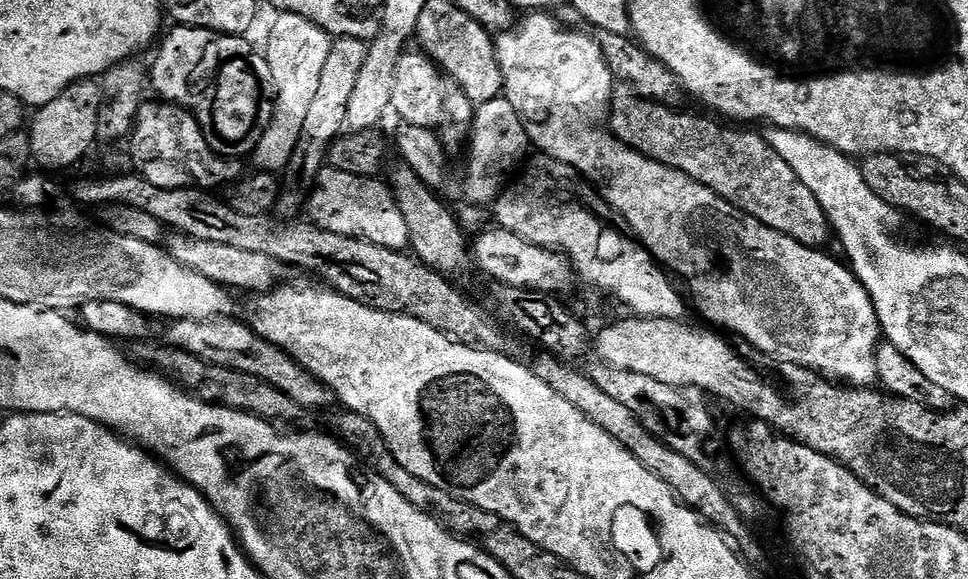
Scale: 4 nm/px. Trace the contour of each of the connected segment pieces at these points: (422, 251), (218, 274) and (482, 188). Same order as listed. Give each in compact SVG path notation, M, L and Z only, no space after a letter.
M400 166L400 169L390 179L390 187L396 195L396 204L402 210L402 218L406 218L408 230L408 243L411 255L415 256L421 264L427 268L435 268L444 274L452 272L464 272L470 268L470 256L466 251L469 245L469 237L466 235L455 211L451 212L437 193L414 170L407 166Z
M183 234L173 237L173 240L169 239L166 244L168 255L173 256L182 266L202 274L204 278L227 290L241 288L244 292L252 292L251 294L263 294L271 292L273 288L287 285L291 281L288 279L294 276L293 269L278 262L278 258L270 258L270 254L254 254L251 250L238 250L235 246L226 246L219 242L202 242Z
M499 98L479 105L472 127L470 147L466 152L468 173L464 176L464 196L468 200L465 201L472 206L488 206L499 200L500 193L509 183L508 175L512 168L521 167L520 159L525 155L524 160L529 155L528 148L530 149L530 141L522 118L518 118L518 110L514 110L508 100Z

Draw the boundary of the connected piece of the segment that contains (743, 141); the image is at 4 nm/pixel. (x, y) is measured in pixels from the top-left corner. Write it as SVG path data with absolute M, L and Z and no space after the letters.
M620 86L615 89L610 101L610 131L616 139L621 140L627 148L657 160L659 164L670 166L714 190L726 202L730 202L747 216L753 216L758 222L778 230L784 236L794 238L799 244L817 250L825 247L828 236L830 240L830 225L822 206L818 206L818 198L810 194L810 189L802 183L802 178L786 166L776 151L768 145L767 139L756 132L739 132L739 127L723 128L715 119L703 120L700 116L691 116L688 112L676 112L675 107L666 104L655 104L653 100L643 100L636 95L631 87Z

